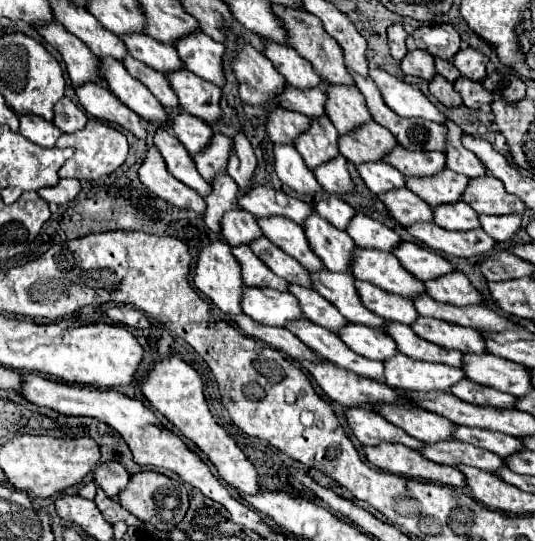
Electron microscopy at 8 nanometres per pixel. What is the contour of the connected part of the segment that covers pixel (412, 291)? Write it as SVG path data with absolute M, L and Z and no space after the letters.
M353 249L353 263L351 273L355 279L369 281L383 291L413 297L425 293L425 287L419 279L413 279L407 271L401 269L397 257L393 253L375 251L375 249Z

